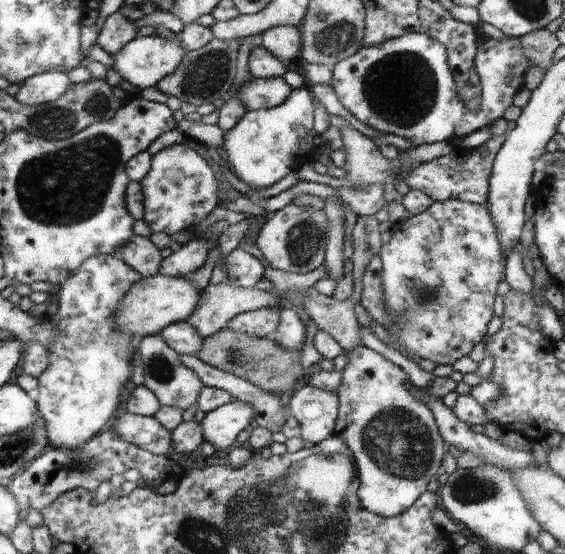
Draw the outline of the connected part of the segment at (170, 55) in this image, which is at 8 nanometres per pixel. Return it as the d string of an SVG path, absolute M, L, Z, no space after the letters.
M159 36L135 37L129 41L118 51L112 55L114 58L114 69L123 79L131 85L136 85L140 89L150 89L154 87L162 77L166 77L172 73L177 65L180 65L186 50L180 44L180 36L176 39L165 39Z

